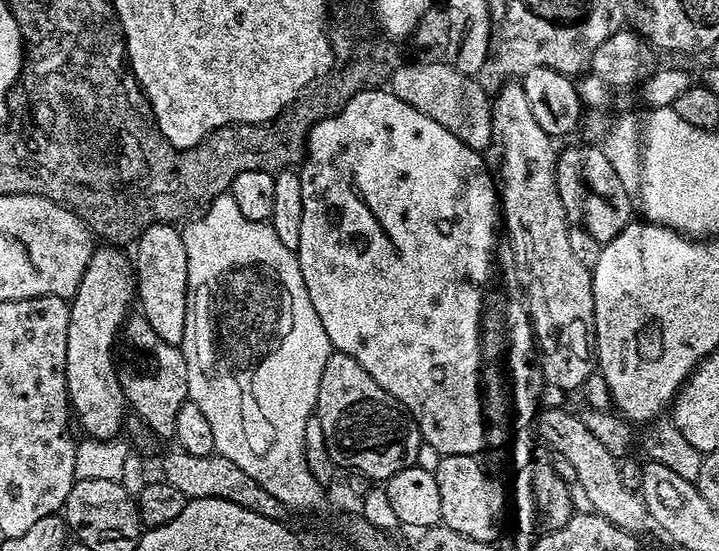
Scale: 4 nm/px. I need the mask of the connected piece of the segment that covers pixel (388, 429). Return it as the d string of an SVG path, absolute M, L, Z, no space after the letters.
M333 351L332 357L326 362L326 370L322 370L322 382L318 386L314 415L322 426L324 445L333 465L340 467L341 464L347 470L360 472L373 482L387 482L398 470L411 468L419 461L416 459L420 456L422 441L414 417L394 397L386 394L386 390L382 390L382 386L378 386L378 382L374 382L374 378L370 378L370 374L366 374L358 362L354 362L354 358L346 354Z

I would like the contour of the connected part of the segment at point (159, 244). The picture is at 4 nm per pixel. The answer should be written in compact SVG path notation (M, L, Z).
M175 223L150 225L134 242L135 248L136 300L138 308L140 304L139 311L146 322L150 322L154 334L162 338L162 342L183 345L188 305L184 233Z

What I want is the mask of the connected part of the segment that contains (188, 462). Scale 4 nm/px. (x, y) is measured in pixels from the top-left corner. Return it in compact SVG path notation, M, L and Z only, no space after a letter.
M173 450L164 460L163 479L167 483L178 486L188 500L201 500L202 498L218 498L226 502L234 502L234 506L242 506L242 510L250 510L254 514L262 514L262 518L283 521L286 509L283 502L274 498L274 494L262 490L242 466L234 466L230 458L225 456L195 456L189 452Z

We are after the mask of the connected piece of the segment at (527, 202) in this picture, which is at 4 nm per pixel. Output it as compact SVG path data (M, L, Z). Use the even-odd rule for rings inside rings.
M509 82L491 97L492 137L486 149L486 163L496 184L496 194L500 201L502 228L506 233L506 243L512 247L512 257L516 263L516 277L520 291L524 293L524 303L528 318L532 322L534 348L538 353L538 367L545 385L571 390L582 389L594 375L596 354L596 327L594 326L594 290L592 274L570 247L568 215L562 210L562 198L556 185L556 157L553 137L538 126L530 111L530 102L524 93L523 83Z

